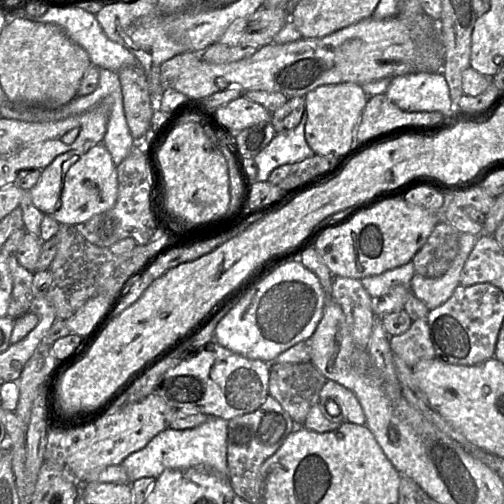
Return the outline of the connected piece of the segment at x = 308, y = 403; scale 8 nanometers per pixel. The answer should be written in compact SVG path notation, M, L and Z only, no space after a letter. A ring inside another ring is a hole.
M310 361L305 363L272 362L268 364L270 364L269 395L281 404L298 426L301 426L310 409L318 404L320 392L328 379Z

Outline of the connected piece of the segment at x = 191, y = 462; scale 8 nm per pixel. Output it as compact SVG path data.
M210 417L192 429L175 430L166 428L158 433L144 448L130 454L121 466L127 473L129 483L143 477L158 478L167 469L204 468L229 479L227 464L228 421Z

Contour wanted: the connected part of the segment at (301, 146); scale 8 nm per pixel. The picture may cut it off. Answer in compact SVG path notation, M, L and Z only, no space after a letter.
M304 112L295 129L287 133L276 133L271 142L253 157L258 167L255 181L267 181L275 168L301 162L315 155L305 138L306 122L307 113Z

